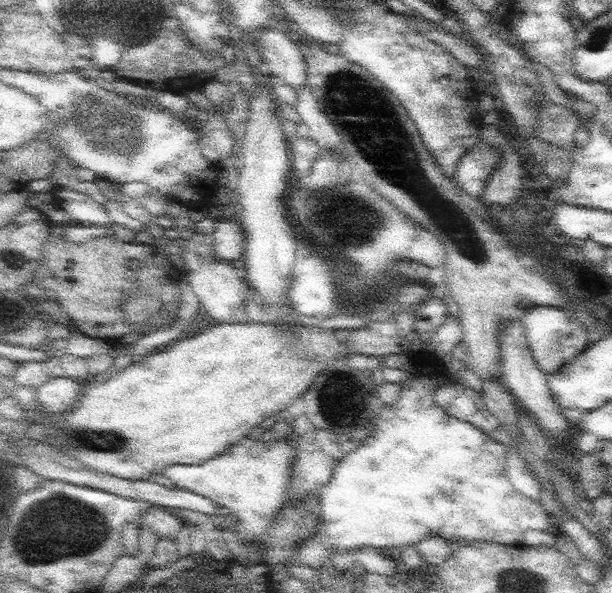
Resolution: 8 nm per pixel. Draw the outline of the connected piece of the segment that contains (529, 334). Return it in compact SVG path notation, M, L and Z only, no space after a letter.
M552 305L535 306L526 312L521 322L525 325L527 342L536 363L547 376L555 374L564 364L575 360L576 356L590 346L585 327L577 320L576 314L566 308L556 308Z

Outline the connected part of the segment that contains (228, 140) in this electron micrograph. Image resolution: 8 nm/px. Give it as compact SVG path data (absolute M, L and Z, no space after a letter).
M211 114L208 121L199 124L200 147L202 153L216 164L231 157L237 141L226 125L225 116Z

